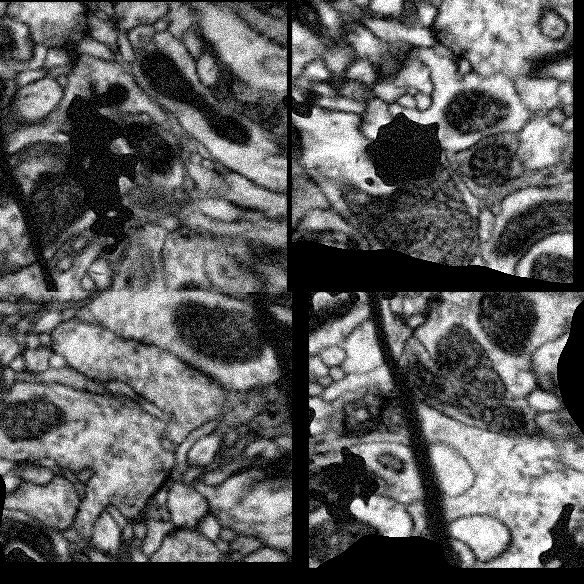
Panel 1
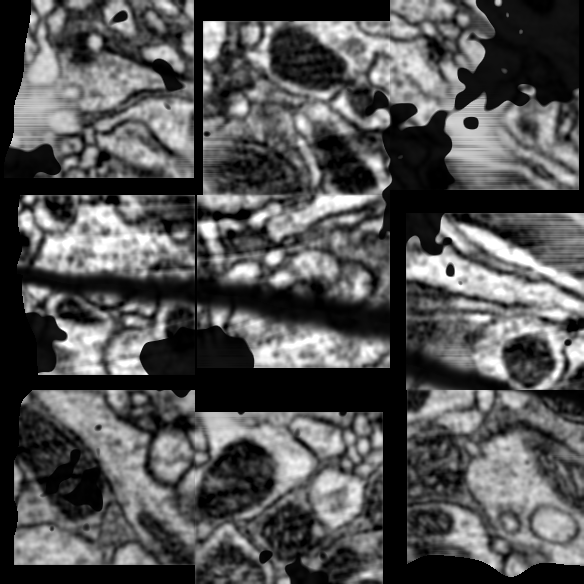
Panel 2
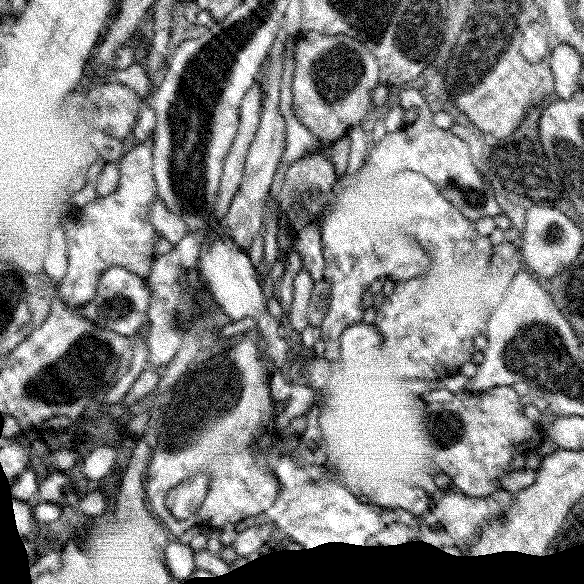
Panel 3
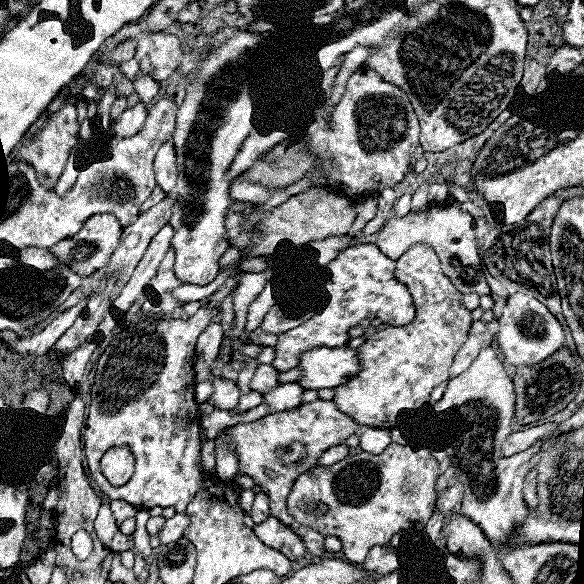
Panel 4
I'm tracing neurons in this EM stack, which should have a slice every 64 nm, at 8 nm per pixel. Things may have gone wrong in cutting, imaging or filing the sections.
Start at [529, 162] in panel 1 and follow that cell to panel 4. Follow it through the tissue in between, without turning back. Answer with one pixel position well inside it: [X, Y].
[529, 330]

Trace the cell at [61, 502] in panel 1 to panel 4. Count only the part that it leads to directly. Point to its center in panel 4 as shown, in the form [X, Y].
[275, 533]

